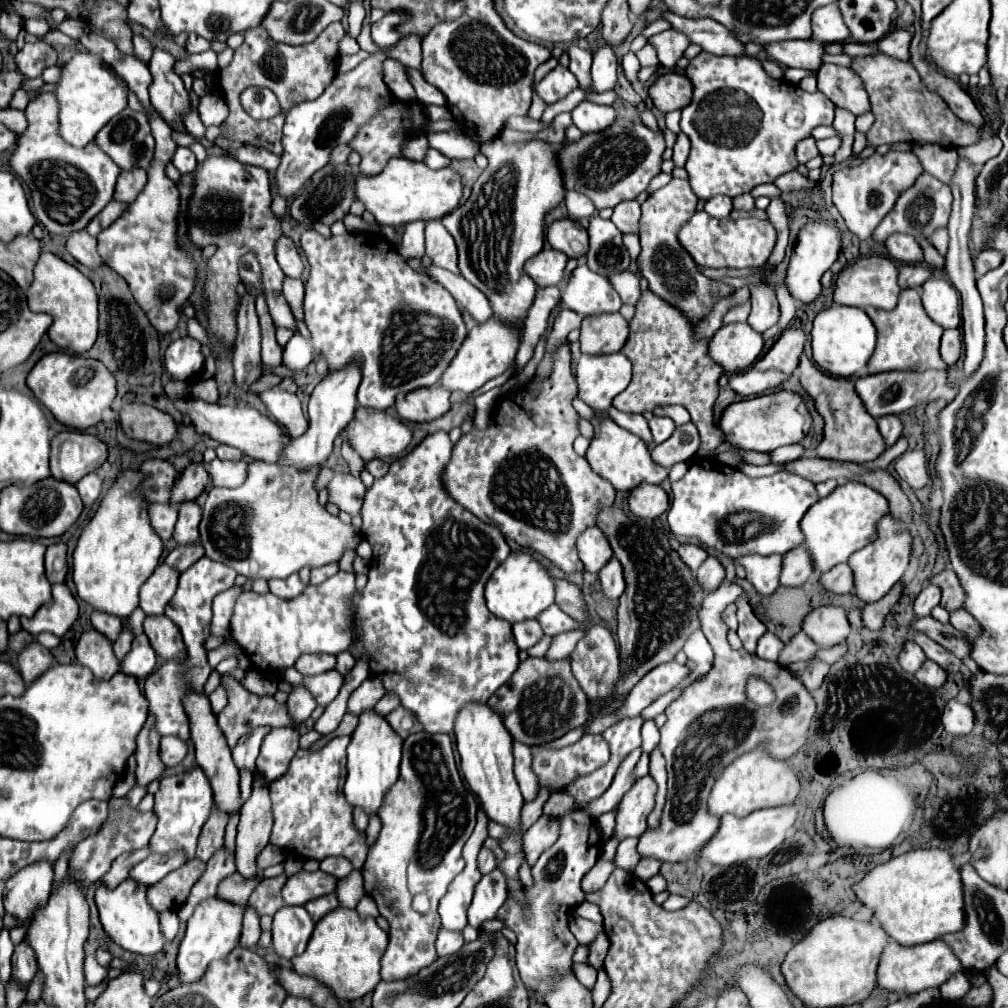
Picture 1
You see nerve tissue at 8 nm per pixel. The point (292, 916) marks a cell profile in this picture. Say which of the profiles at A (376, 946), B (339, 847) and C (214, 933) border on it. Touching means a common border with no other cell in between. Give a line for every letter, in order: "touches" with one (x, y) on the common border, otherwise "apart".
A: touches (307, 943)
B: apart
C: apart

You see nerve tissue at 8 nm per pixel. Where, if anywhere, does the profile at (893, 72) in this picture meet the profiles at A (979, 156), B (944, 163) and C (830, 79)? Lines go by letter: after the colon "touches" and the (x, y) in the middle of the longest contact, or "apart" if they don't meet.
A: touches (972, 144)
B: touches (934, 143)
C: touches (864, 86)

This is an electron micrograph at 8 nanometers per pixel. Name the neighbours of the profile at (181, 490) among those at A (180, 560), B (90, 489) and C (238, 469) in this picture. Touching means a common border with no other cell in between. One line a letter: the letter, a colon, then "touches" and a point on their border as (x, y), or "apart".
A: apart
B: apart
C: touches (208, 474)

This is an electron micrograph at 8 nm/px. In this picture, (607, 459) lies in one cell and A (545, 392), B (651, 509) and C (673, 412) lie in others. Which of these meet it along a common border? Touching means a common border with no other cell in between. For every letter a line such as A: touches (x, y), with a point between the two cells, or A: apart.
A: touches (598, 474)
B: touches (644, 482)
C: apart

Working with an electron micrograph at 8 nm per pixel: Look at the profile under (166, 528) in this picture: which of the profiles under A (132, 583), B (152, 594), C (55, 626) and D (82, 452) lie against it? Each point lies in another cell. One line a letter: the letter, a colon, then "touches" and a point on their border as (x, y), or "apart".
A: touches (151, 524)
B: apart
C: apart
D: apart

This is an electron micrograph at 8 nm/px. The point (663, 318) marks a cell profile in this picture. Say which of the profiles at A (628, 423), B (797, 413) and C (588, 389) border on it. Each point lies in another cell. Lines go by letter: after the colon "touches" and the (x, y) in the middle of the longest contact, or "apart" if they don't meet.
A: touches (626, 411)
B: touches (722, 432)
C: touches (630, 376)

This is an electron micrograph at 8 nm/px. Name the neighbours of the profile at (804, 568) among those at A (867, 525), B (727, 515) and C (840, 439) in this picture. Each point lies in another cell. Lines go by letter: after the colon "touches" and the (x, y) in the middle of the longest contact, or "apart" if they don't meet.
A: touches (811, 558)
B: touches (793, 548)
C: apart

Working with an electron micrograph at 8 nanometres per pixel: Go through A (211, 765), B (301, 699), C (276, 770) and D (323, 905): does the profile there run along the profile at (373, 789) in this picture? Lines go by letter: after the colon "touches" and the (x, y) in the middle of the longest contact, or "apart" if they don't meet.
A: apart
B: apart
C: apart
D: apart

